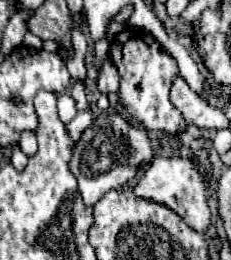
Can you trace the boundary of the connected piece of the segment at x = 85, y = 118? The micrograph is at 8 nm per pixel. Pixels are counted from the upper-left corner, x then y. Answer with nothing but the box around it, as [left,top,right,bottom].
[67,104,93,142]

